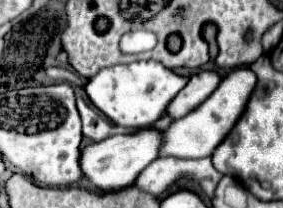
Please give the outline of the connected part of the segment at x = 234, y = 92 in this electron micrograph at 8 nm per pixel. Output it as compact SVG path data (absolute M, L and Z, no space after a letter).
M249 67L231 71L227 77L223 77L219 87L211 93L211 97L205 103L201 103L197 109L193 109L185 117L173 121L171 127L165 129L165 143L161 147L159 157L173 155L183 159L197 159L197 157L211 155L217 149L217 145L231 133L235 123L243 115L255 85L257 85L257 75Z

